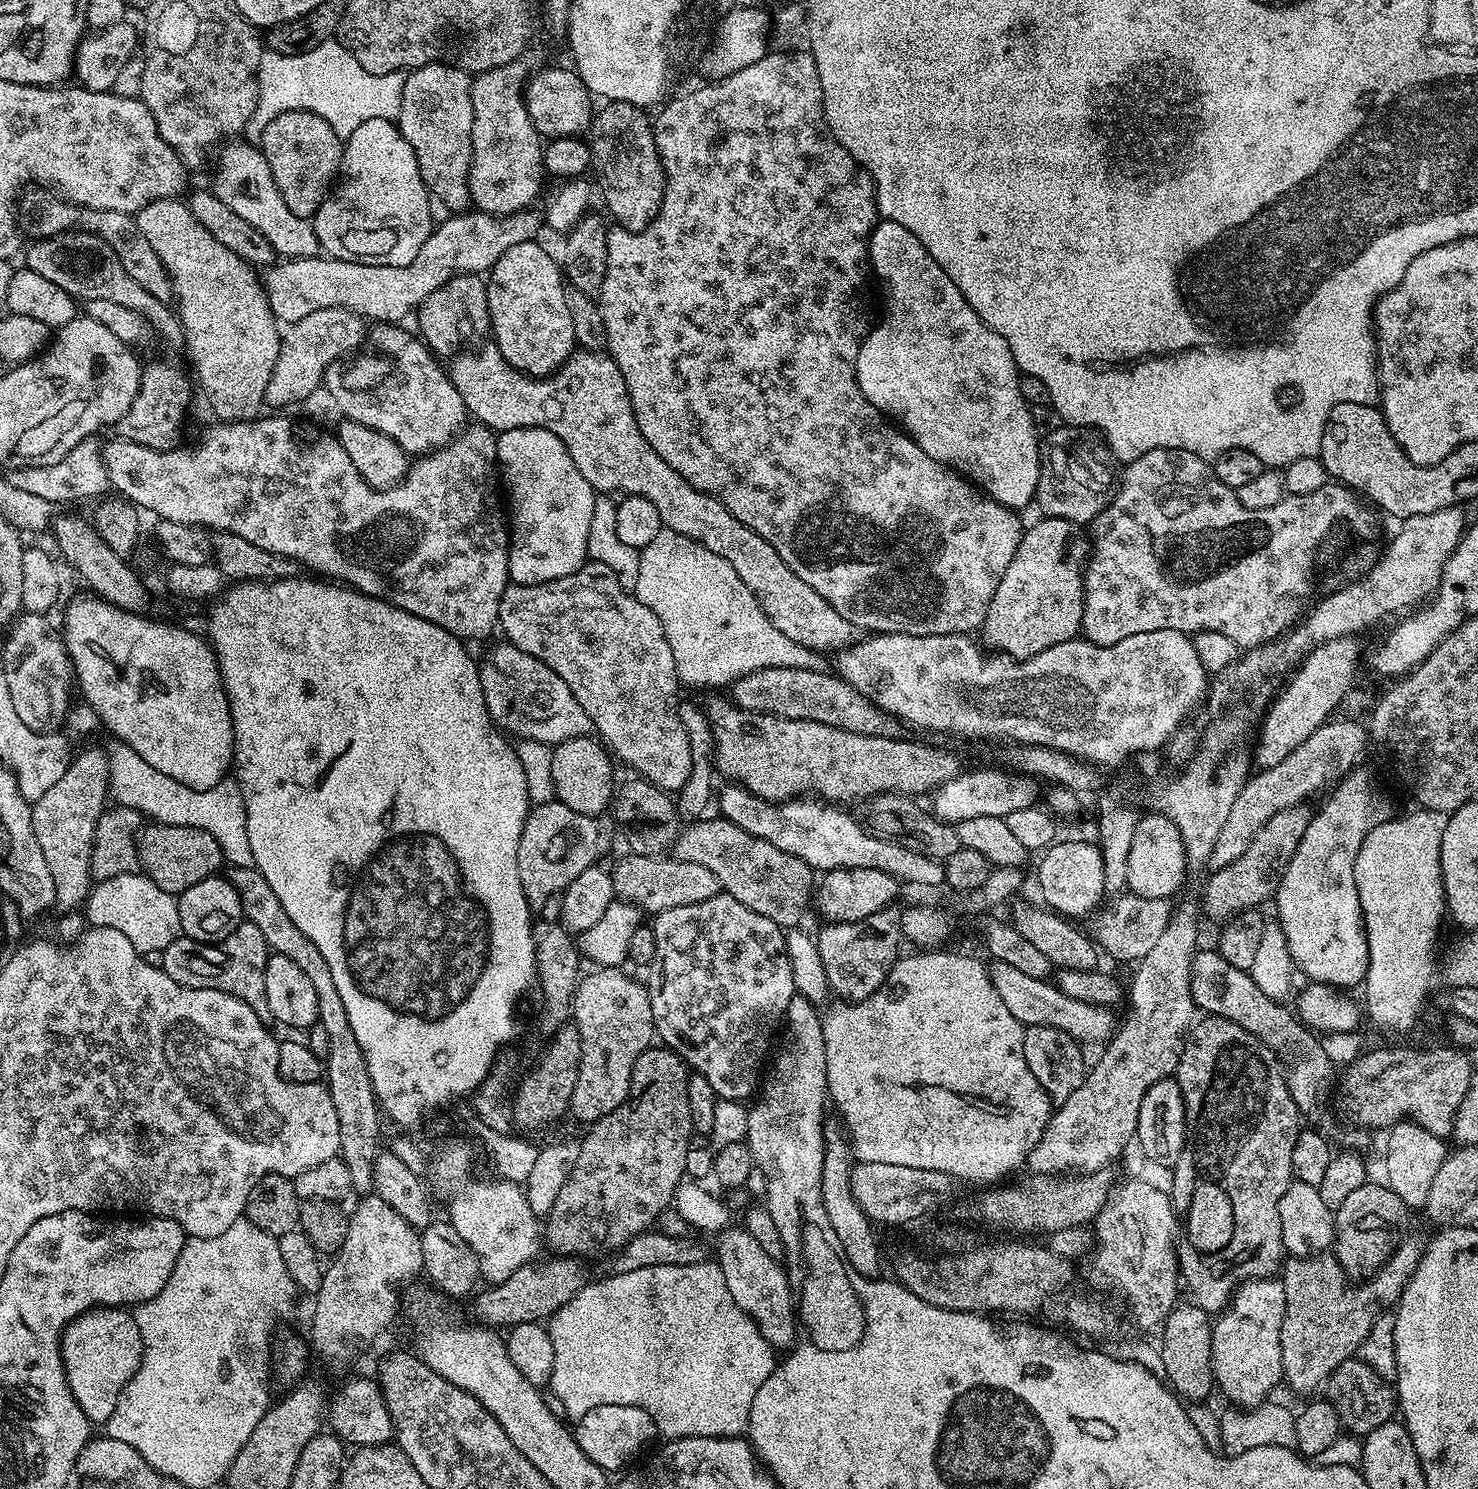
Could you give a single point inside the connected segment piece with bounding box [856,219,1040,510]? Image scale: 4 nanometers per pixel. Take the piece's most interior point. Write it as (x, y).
(930, 364)

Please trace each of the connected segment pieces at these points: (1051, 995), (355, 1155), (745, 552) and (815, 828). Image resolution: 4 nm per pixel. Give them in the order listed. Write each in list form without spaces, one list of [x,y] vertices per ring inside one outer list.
[[[993,959],[987,969],[988,981],[994,986],[994,990],[998,990],[998,998],[1006,1002],[1006,1010],[1014,1014],[1019,1024],[1054,1026],[1054,1030],[1062,1030],[1084,1046],[1100,1043],[1103,1045],[1112,1039],[1114,1023],[1112,1024],[1111,1016],[1113,1013],[1109,1009],[1099,1008],[1097,1004],[1078,1002],[1078,998],[1066,998],[1066,994],[1062,994],[1062,990],[1058,990],[1055,983],[1047,979],[1030,978],[1004,961]]]
[[[255,866],[229,867],[226,876],[242,898],[245,921],[258,926],[262,938],[266,938],[268,947],[273,953],[286,956],[290,958],[290,962],[302,966],[306,978],[310,978],[310,983],[314,985],[314,994],[318,998],[318,1022],[330,1037],[330,1050],[326,1057],[326,1063],[328,1063],[326,1087],[334,1102],[334,1114],[338,1114],[339,1157],[350,1169],[350,1182],[353,1189],[360,1194],[371,1193],[373,1191],[372,1164],[376,1161],[377,1152],[382,1148],[380,1144],[382,1113],[379,1104],[376,1103],[370,1074],[366,1070],[364,1051],[354,1038],[354,1030],[350,1030],[350,1018],[346,1018],[346,1006],[342,1006],[342,997],[338,995],[338,986],[334,986],[330,966],[326,966],[326,958],[318,954],[318,946],[314,946],[314,942],[310,942],[310,938],[302,930],[298,930],[298,926],[290,920],[290,914],[286,914],[282,902],[278,902],[278,894],[270,890],[270,882],[262,878],[262,874]]]
[[[488,342],[484,346],[481,352],[461,350],[455,353],[450,360],[452,368],[447,369],[458,394],[462,394],[462,402],[479,423],[485,424],[497,434],[515,428],[550,430],[568,447],[570,458],[574,458],[574,466],[582,470],[582,478],[586,478],[586,482],[590,482],[590,486],[595,488],[597,493],[632,493],[648,498],[657,507],[663,527],[696,540],[702,546],[706,546],[706,550],[714,550],[718,558],[726,558],[726,562],[734,566],[738,578],[742,578],[742,582],[746,582],[746,586],[754,594],[766,618],[770,618],[770,622],[774,622],[774,626],[778,626],[778,630],[782,630],[786,638],[813,650],[839,650],[853,643],[854,629],[851,622],[842,618],[842,614],[838,614],[838,610],[834,610],[834,606],[826,602],[826,598],[822,598],[822,594],[818,594],[814,586],[806,586],[806,582],[802,582],[802,578],[798,578],[798,574],[794,574],[794,570],[790,570],[790,566],[782,562],[778,550],[774,550],[774,546],[770,546],[770,542],[766,542],[762,534],[750,530],[746,522],[738,522],[738,518],[734,518],[734,514],[730,514],[730,510],[726,510],[726,506],[722,506],[718,498],[690,486],[690,482],[686,482],[686,478],[682,478],[678,470],[670,470],[670,466],[666,466],[666,462],[658,458],[654,446],[650,446],[650,442],[642,438],[642,430],[638,430],[626,378],[622,378],[622,370],[618,370],[611,356],[603,351],[577,350],[557,372],[537,378],[527,376],[512,366],[498,351],[495,343]]]
[[[735,782],[725,783],[725,788],[718,792],[718,802],[720,798],[720,812],[719,815],[723,819],[728,820],[734,826],[742,826],[742,830],[746,830],[746,834],[754,834],[754,838],[762,838],[766,842],[770,842],[770,846],[778,846],[778,850],[782,850],[786,854],[794,854],[798,858],[802,858],[802,862],[806,862],[814,870],[831,870],[834,868],[865,868],[866,870],[882,870],[886,874],[890,874],[898,882],[908,882],[918,886],[939,886],[944,884],[944,866],[939,860],[926,857],[924,854],[918,854],[917,851],[910,850],[909,847],[903,847],[901,844],[894,840],[887,840],[886,838],[878,838],[873,832],[869,832],[867,828],[863,827],[861,821],[855,815],[852,816],[848,812],[843,812],[843,807],[837,806],[835,803],[819,798],[793,798],[791,800],[781,800],[779,802],[774,800],[763,800],[750,790],[743,788],[741,784]]]

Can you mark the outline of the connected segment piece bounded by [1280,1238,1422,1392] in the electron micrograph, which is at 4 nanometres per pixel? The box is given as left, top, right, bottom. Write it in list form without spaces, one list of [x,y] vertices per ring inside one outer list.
[[[1401,1239],[1400,1244],[1392,1251],[1392,1257],[1371,1276],[1352,1282],[1346,1279],[1343,1266],[1336,1261],[1335,1255],[1321,1254],[1318,1256],[1294,1256],[1285,1259],[1282,1264],[1284,1276],[1282,1283],[1286,1290],[1286,1314],[1282,1314],[1282,1380],[1296,1392],[1312,1392],[1323,1385],[1336,1367],[1344,1360],[1353,1359],[1357,1355],[1360,1343],[1370,1334],[1370,1326],[1378,1317],[1385,1315],[1399,1301],[1404,1287],[1408,1284],[1420,1261],[1421,1241]]]

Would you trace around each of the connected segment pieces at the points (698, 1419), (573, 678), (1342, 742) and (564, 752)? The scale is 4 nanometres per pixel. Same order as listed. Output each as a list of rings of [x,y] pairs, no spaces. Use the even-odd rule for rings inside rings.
[[[701,1262],[694,1265],[668,1265],[668,1266],[646,1266],[640,1269],[627,1269],[622,1270],[622,1272],[616,1272],[613,1276],[608,1276],[605,1280],[596,1280],[591,1284],[591,1282],[585,1283],[582,1288],[578,1290],[576,1294],[565,1305],[562,1305],[560,1309],[553,1312],[550,1319],[546,1324],[549,1334],[554,1334],[554,1338],[550,1340],[554,1344],[554,1366],[553,1370],[556,1372],[556,1385],[560,1390],[572,1390],[574,1386],[584,1386],[584,1384],[604,1384],[604,1386],[610,1386],[610,1388],[622,1388],[622,1392],[626,1392],[626,1406],[636,1406],[641,1407],[642,1410],[646,1410],[646,1413],[654,1420],[654,1424],[657,1427],[659,1435],[661,1437],[667,1438],[668,1440],[677,1440],[683,1436],[740,1436],[741,1433],[747,1429],[748,1426],[748,1411],[750,1406],[754,1402],[754,1394],[758,1394],[758,1386],[762,1386],[762,1382],[766,1382],[766,1378],[772,1372],[773,1368],[776,1367],[778,1363],[777,1353],[774,1351],[772,1345],[766,1342],[766,1338],[762,1338],[762,1334],[758,1330],[758,1326],[755,1324],[749,1316],[744,1313],[739,1306],[734,1302],[734,1298],[730,1298],[730,1290],[726,1290],[726,1278],[722,1278],[722,1270],[719,1264],[715,1262]]]
[[[594,560],[584,563],[566,578],[545,584],[509,583],[502,594],[498,628],[504,631],[503,639],[507,643],[540,659],[570,686],[579,705],[593,719],[599,739],[619,763],[621,760],[629,764],[637,777],[660,789],[680,790],[683,787],[691,772],[691,752],[676,708],[682,685],[676,677],[674,654],[670,642],[666,642],[666,630],[662,630],[658,614],[629,589],[623,588],[610,566]]]
[[[1329,719],[1315,734],[1317,741],[1324,740],[1324,776],[1316,772],[1320,768],[1320,760],[1316,756],[1308,756],[1304,760],[1303,747],[1295,748],[1288,756],[1287,762],[1278,765],[1276,768],[1266,768],[1256,773],[1240,789],[1238,798],[1234,798],[1234,806],[1230,806],[1230,814],[1222,830],[1218,833],[1218,840],[1213,846],[1208,859],[1211,869],[1225,868],[1230,862],[1234,862],[1246,850],[1246,846],[1254,838],[1254,834],[1269,820],[1275,812],[1284,808],[1297,807],[1298,802],[1304,802],[1311,792],[1320,788],[1320,783],[1325,780],[1328,786],[1335,785],[1337,781],[1348,775],[1357,767],[1360,755],[1364,747],[1370,744],[1370,736],[1356,720]]]
[[[592,736],[570,738],[562,741],[552,748],[552,773],[554,774],[554,786],[556,787],[555,799],[562,801],[570,810],[578,814],[586,814],[593,818],[599,817],[600,812],[609,811],[614,800],[614,785],[612,786],[612,764],[613,757],[609,749],[599,739]]]

